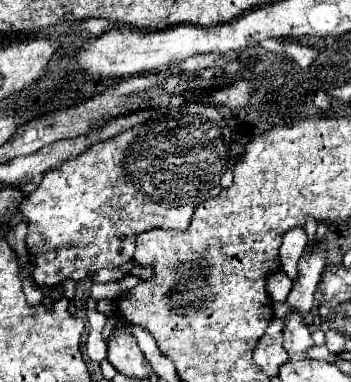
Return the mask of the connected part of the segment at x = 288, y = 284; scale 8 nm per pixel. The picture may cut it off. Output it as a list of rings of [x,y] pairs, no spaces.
[[[280,270],[272,276],[268,276],[268,296],[274,300],[274,302],[286,302],[286,296],[292,288],[292,280]]]

